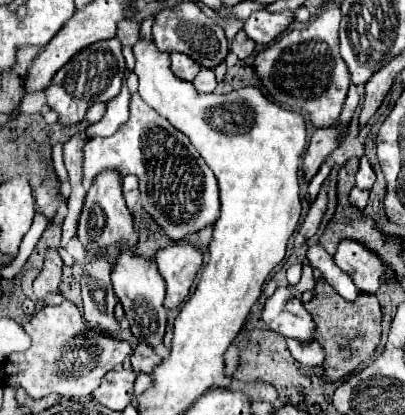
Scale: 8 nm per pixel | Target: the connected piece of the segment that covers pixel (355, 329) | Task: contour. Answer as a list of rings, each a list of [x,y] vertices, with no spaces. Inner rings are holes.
[[[319,280],[317,294],[311,302],[305,304],[305,310],[313,316],[315,322],[315,334],[313,342],[319,342],[325,350],[325,362],[323,362],[323,380],[325,382],[339,382],[351,372],[359,368],[359,364],[373,358],[375,348],[381,342],[381,322],[379,322],[379,304],[377,300],[369,300],[369,296],[359,296],[355,302],[347,302],[343,296],[339,296],[331,286],[325,284],[325,280]],[[361,334],[363,342],[353,342],[353,358],[349,362],[337,358],[337,346],[345,336]]]

